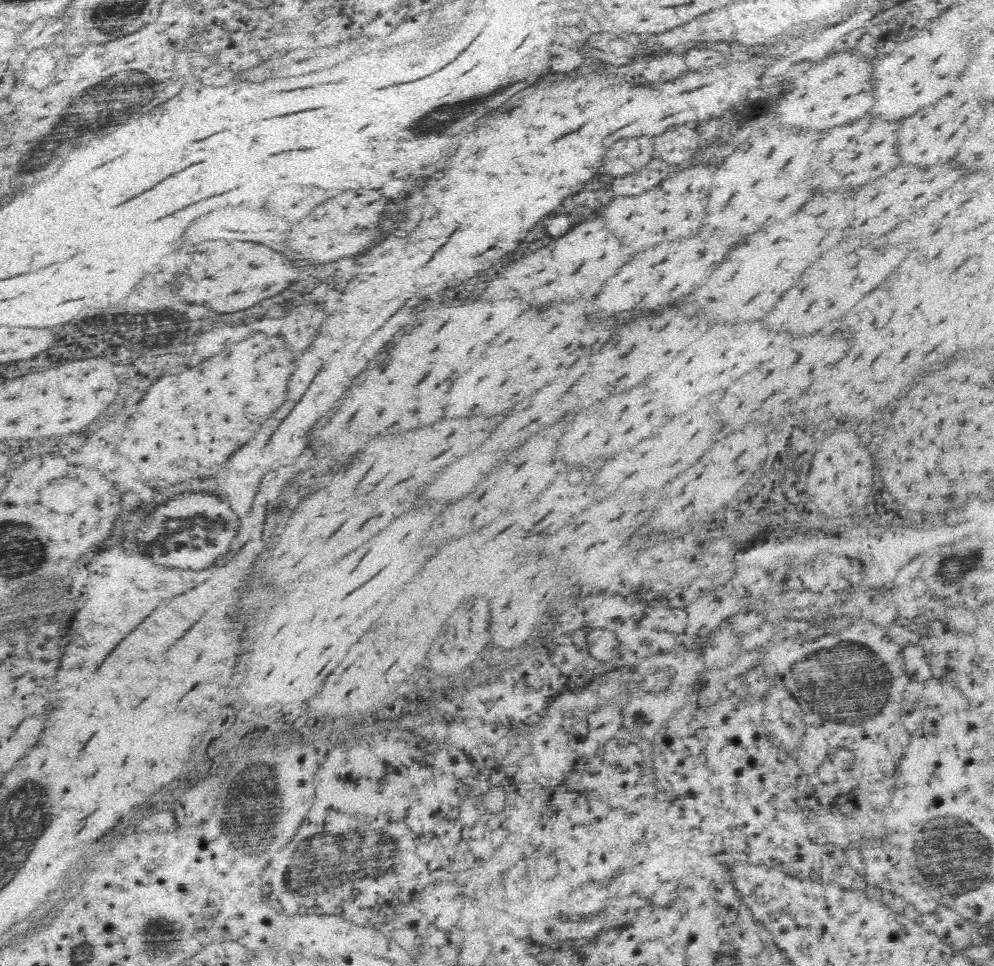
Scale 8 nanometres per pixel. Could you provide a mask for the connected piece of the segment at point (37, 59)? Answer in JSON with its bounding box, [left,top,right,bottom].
[16,47,60,88]

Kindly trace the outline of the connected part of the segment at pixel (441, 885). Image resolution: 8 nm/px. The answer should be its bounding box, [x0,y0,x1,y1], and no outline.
[414,881,466,931]

